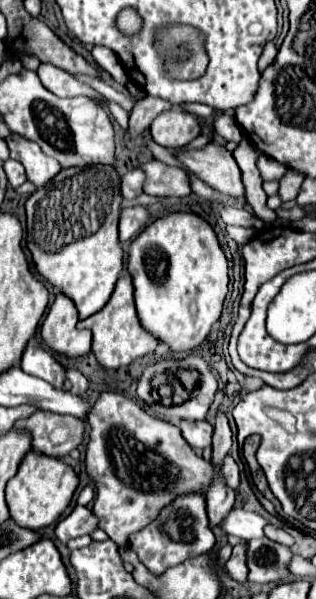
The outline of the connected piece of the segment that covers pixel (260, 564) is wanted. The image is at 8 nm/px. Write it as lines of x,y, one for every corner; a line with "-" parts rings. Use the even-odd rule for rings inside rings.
266,537
250,539
246,547
246,565
250,583
284,583
290,577
288,563
292,551

